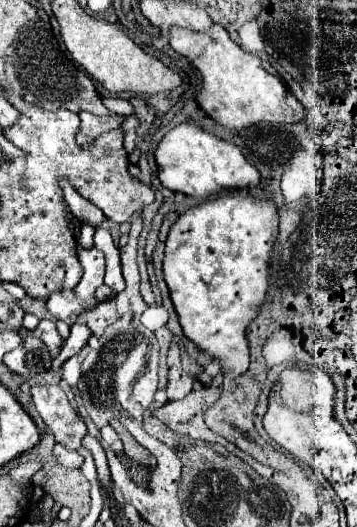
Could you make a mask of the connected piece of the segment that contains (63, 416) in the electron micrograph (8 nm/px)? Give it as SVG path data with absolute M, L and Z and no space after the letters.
M58 385L32 387L32 399L42 421L50 427L56 441L66 449L78 449L86 435L82 417L68 403L66 393Z

